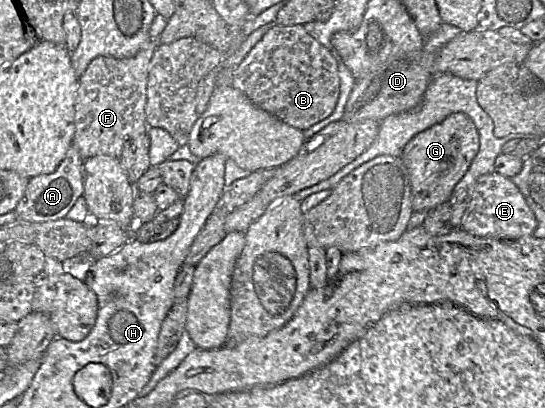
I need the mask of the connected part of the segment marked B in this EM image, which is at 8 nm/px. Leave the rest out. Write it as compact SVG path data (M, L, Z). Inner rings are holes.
M275 25L253 46L236 68L231 86L242 91L261 109L304 131L328 117L333 111L339 96L340 81L337 67L332 53L310 36L303 25Z

